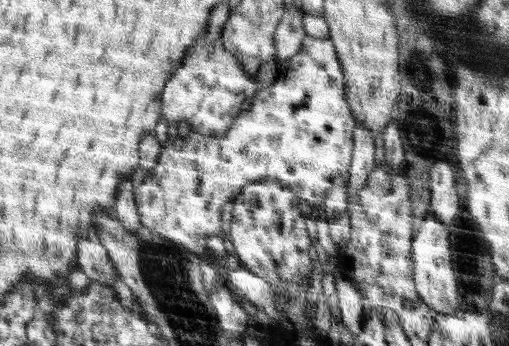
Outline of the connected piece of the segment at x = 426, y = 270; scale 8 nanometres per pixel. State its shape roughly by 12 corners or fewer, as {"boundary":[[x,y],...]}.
{"boundary":[[432,210],[412,240],[421,302],[443,315],[458,309],[449,227]]}

